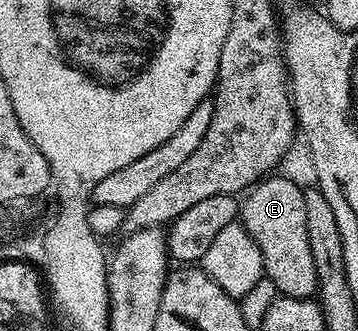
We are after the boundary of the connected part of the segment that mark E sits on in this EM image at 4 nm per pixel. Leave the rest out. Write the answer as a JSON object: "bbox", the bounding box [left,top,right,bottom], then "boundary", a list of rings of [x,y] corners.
{"bbox":[239,177,317,298],"boundary":[[[277,177],[262,178],[240,199],[239,221],[251,232],[251,240],[259,244],[264,277],[272,280],[277,291],[286,298],[313,298],[317,292],[317,277],[315,260],[311,260],[311,244],[307,244],[305,190],[289,178]]]}

